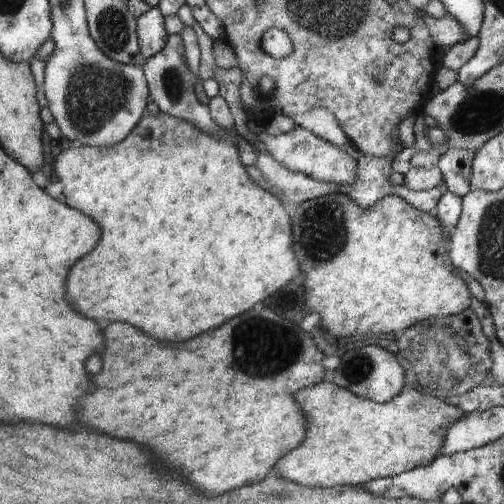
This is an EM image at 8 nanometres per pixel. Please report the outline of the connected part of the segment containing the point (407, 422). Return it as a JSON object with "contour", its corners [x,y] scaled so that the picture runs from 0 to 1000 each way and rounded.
{"contour":[[[639,756],[591,778],[591,802],[599,802],[607,825],[615,825],[615,865],[607,865],[599,889],[583,889],[583,897],[552,921],[567,952],[635,968],[710,964],[750,944],[782,944],[857,921],[879,897],[893,849],[929,821],[869,786],[849,786],[817,770],[764,800],[706,786],[708,780],[659,756]]]}

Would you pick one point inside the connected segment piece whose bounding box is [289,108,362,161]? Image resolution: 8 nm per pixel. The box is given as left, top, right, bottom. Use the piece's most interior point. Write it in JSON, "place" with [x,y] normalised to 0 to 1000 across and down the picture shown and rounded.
{"place":[635,240]}

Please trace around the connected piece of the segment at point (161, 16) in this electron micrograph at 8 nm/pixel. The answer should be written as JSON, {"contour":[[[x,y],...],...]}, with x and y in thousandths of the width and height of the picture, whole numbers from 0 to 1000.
{"contour":[[[315,12],[302,14],[278,34],[276,75],[282,91],[282,111],[290,121],[317,107],[335,85],[341,69],[329,60],[329,36],[325,22]]]}

